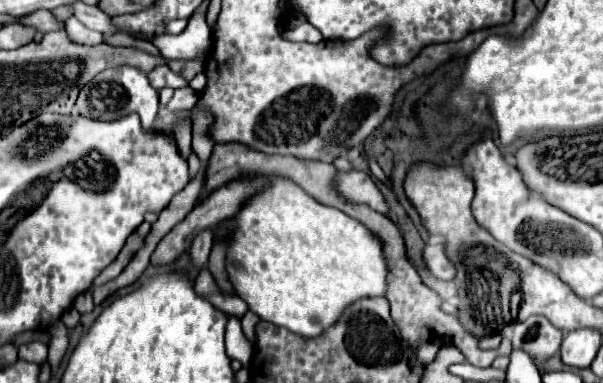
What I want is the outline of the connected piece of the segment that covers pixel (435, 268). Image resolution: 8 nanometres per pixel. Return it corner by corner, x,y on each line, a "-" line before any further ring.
442,243
426,245
424,261
426,261
428,269
434,273
434,277
438,277
438,279
454,279
456,277
456,267
448,259
448,255
444,253
444,245

